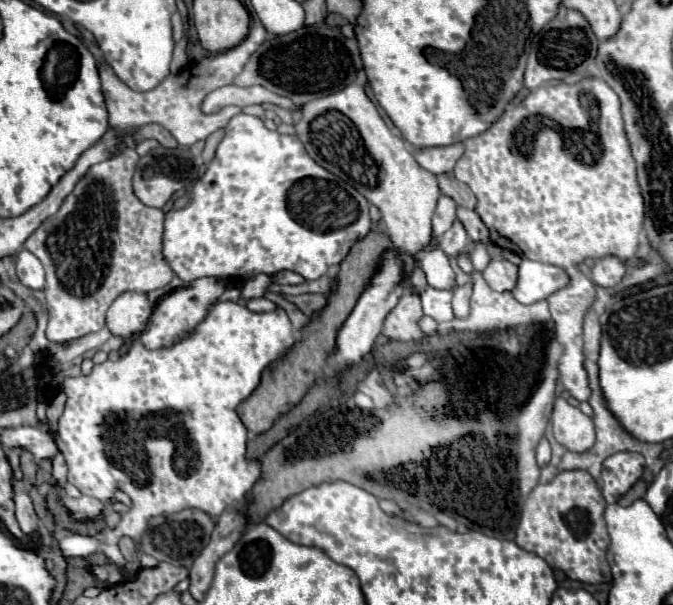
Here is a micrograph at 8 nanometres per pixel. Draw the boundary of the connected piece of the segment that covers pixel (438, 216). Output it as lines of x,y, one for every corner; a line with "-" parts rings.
441,195
437,209
435,209
435,215
433,215
433,245
437,245
437,239
453,225
455,211
457,211
455,201
451,197

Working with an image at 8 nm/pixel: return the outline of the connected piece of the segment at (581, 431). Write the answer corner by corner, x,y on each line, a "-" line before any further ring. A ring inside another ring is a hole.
557,397
551,415
555,439
569,451
583,453
595,443
595,427
591,417
569,405
563,397

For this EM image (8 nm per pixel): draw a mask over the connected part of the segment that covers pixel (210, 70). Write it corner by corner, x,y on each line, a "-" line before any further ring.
257,19
251,23
249,29
249,37
237,45
237,49
227,51
227,55
213,55
213,57
203,57
197,63
191,63
191,67
187,65
183,71
179,71
177,75
169,75
165,77
163,83
159,83
155,89
139,93
129,89
111,69
109,63
99,63
99,77
101,77
101,85
103,85
103,95
105,95
105,105
109,109
109,127
115,129
115,133
119,137
125,137
131,129
137,129
141,125
147,123
157,123
161,127
165,127
179,145
191,147
197,141
205,141
213,131
217,131
219,127
225,127
225,123
229,123
229,119
237,113
241,113
241,109
237,107
223,107
219,113
213,115
205,115
201,111
201,101
207,93
211,93
217,87
229,85
233,83
233,79
241,73
245,61
249,61
251,53
265,41
265,27
263,23
259,23

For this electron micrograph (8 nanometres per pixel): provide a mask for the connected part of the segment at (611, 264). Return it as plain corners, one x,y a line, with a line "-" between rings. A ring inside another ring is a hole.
607,255
607,257
601,257
595,261
595,265
591,269
591,279
599,287
615,287
621,283
625,271
627,271
627,267
619,257

